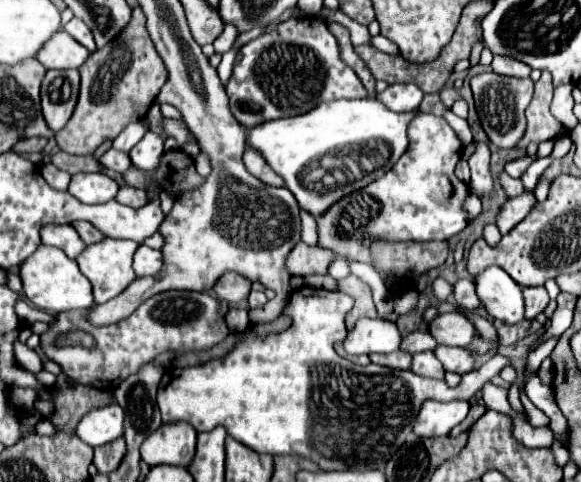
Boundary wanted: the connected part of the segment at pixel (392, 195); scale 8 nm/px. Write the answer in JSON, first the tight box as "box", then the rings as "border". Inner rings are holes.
{"box":[318,111,468,263],"border":[[[416,111],[416,119],[412,121],[412,125],[408,125],[408,151],[404,151],[404,155],[398,159],[398,163],[380,179],[376,179],[374,183],[370,183],[364,193],[370,195],[374,201],[378,201],[382,205],[382,209],[378,209],[378,215],[374,215],[372,219],[368,219],[366,225],[360,225],[358,231],[354,231],[350,235],[350,239],[346,241],[342,237],[342,233],[338,231],[340,227],[340,217],[346,213],[351,197],[342,198],[340,203],[336,203],[326,215],[322,215],[318,221],[318,231],[320,231],[320,243],[322,247],[332,249],[336,255],[346,257],[346,259],[356,259],[362,263],[372,263],[370,257],[370,239],[386,239],[386,241],[434,241],[434,239],[450,239],[456,233],[460,233],[466,225],[468,225],[468,217],[462,209],[462,203],[468,195],[468,187],[466,183],[462,183],[460,179],[456,179],[454,175],[454,167],[462,157],[462,143],[456,137],[456,133],[452,131],[452,127],[438,115],[426,113],[426,111]]]}

